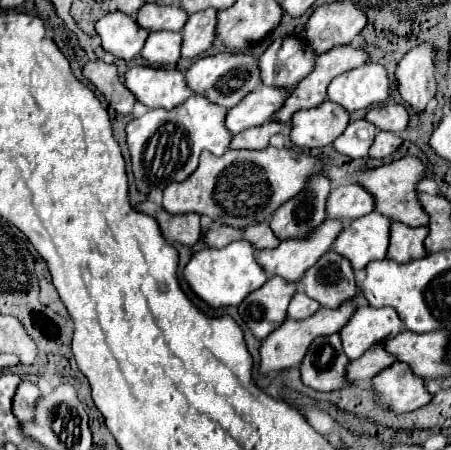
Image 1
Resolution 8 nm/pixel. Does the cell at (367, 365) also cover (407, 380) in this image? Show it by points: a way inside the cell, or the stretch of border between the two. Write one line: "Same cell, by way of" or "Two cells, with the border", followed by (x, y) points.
Two cells, with the border (371, 383), (374, 376), (377, 376), (382, 370), (389, 368), (397, 361)

